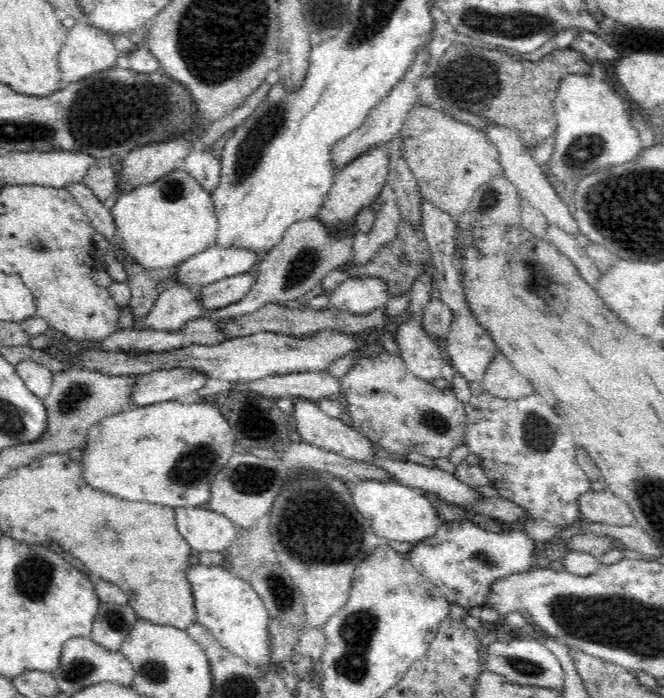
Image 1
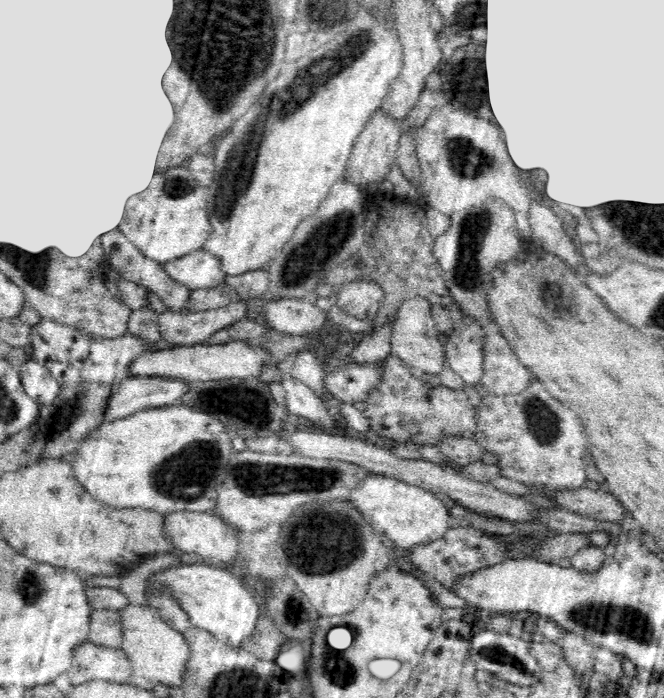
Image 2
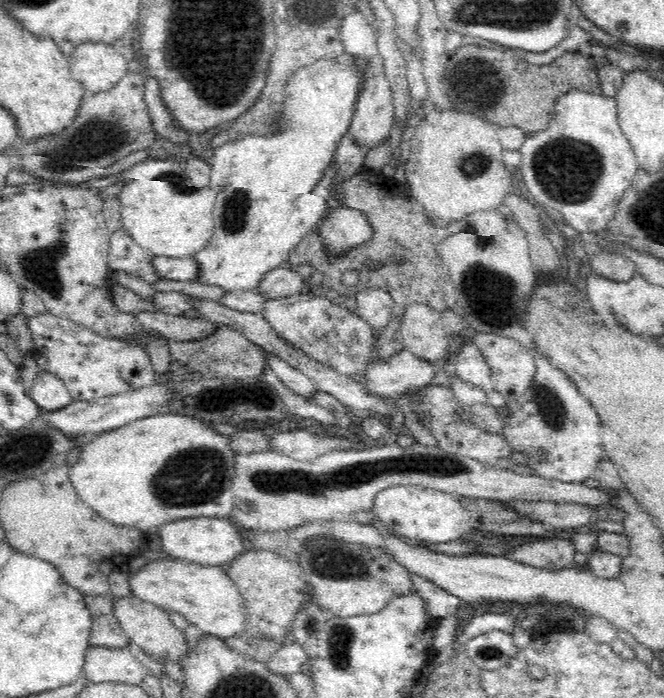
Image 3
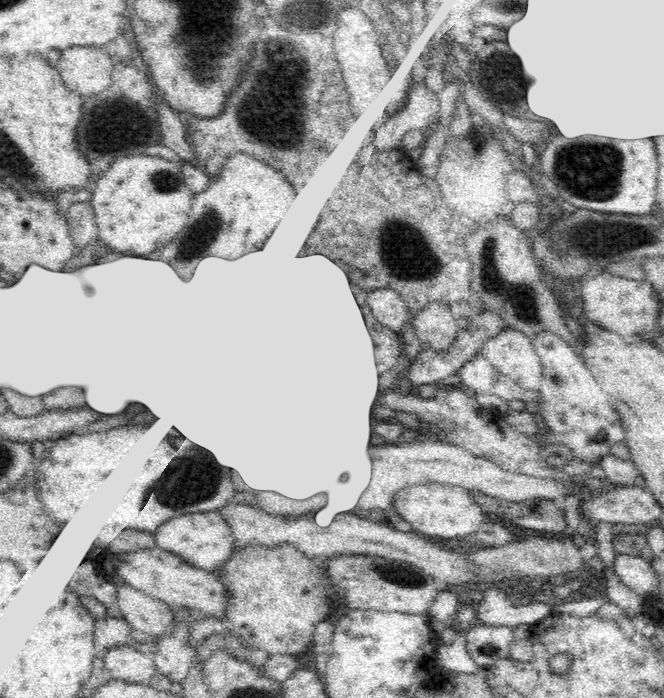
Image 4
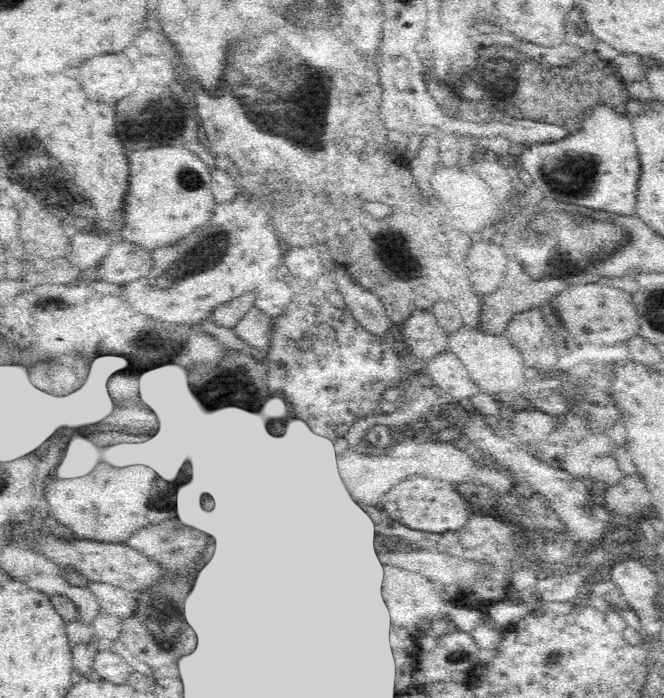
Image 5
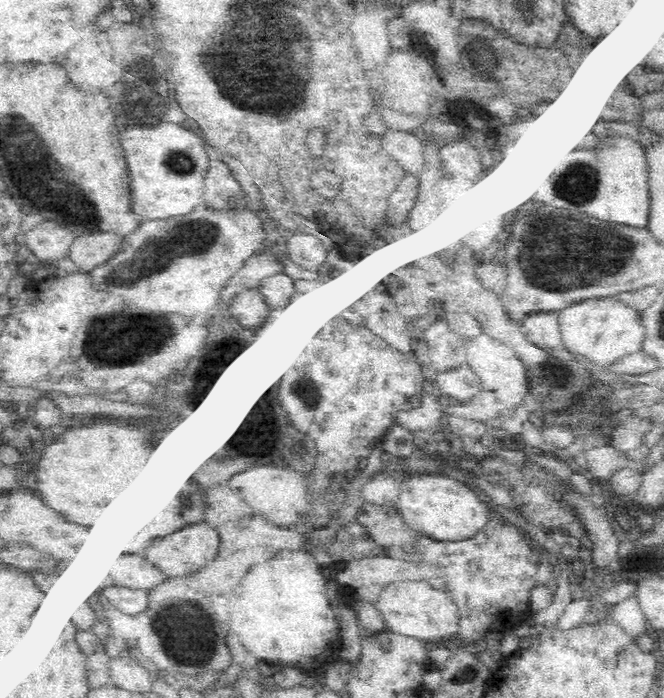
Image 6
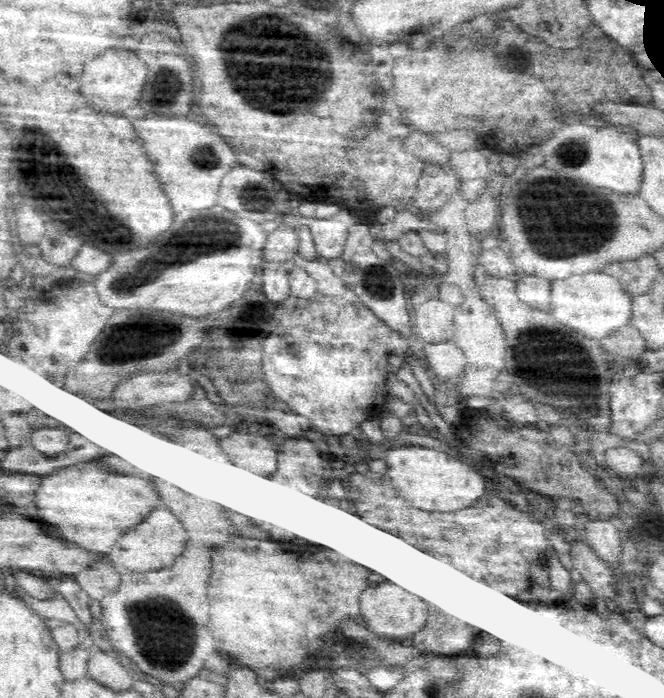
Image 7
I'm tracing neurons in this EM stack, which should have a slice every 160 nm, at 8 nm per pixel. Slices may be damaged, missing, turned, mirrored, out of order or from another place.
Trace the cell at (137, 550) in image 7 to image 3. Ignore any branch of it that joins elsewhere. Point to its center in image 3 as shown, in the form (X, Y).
(212, 541)

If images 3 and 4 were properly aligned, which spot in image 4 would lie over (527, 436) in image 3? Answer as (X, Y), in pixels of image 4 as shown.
(538, 434)

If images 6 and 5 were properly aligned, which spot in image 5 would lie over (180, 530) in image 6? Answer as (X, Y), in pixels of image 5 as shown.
(160, 513)

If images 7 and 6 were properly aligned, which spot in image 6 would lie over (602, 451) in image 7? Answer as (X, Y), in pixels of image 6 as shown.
(613, 474)

